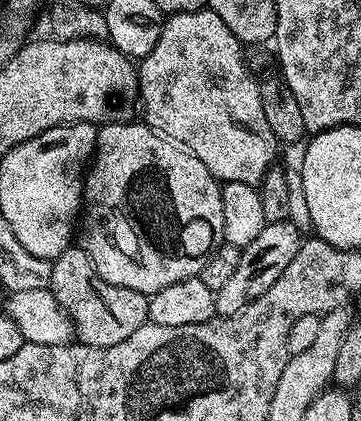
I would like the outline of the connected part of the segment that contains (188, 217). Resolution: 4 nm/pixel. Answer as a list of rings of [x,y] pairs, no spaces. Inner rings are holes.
[[[142,120],[108,122],[98,126],[94,157],[84,179],[84,209],[80,214],[81,245],[88,252],[96,272],[108,284],[132,288],[147,296],[185,278],[199,277],[208,256],[226,241],[224,211],[220,205],[222,187],[218,179],[200,164],[191,150],[162,137]]]

